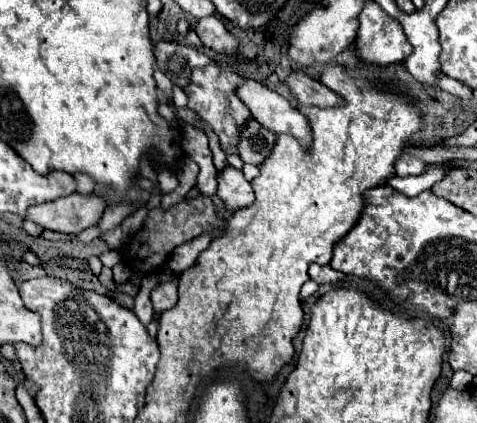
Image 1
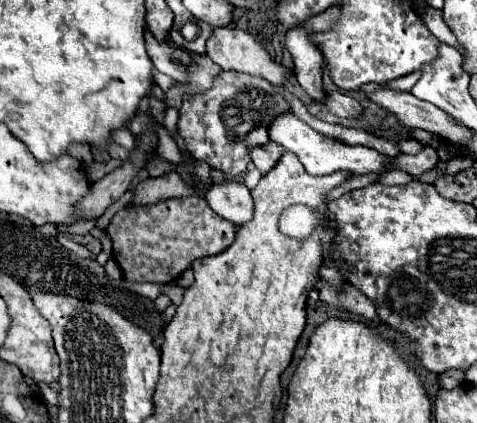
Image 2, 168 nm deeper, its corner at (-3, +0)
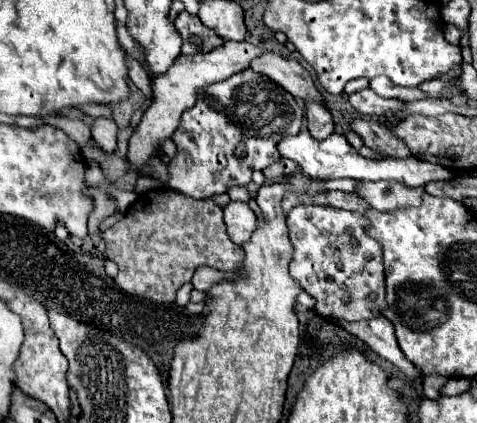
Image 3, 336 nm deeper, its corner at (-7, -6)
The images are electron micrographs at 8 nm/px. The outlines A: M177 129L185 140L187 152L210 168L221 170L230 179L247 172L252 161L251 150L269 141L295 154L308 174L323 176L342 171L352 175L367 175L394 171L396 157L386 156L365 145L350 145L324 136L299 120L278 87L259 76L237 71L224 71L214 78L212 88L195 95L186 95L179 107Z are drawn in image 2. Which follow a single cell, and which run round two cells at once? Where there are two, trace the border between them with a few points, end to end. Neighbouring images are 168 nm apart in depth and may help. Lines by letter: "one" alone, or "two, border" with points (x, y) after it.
A: two, border (291, 113), (282, 113), (268, 126), (267, 132), (270, 140)

